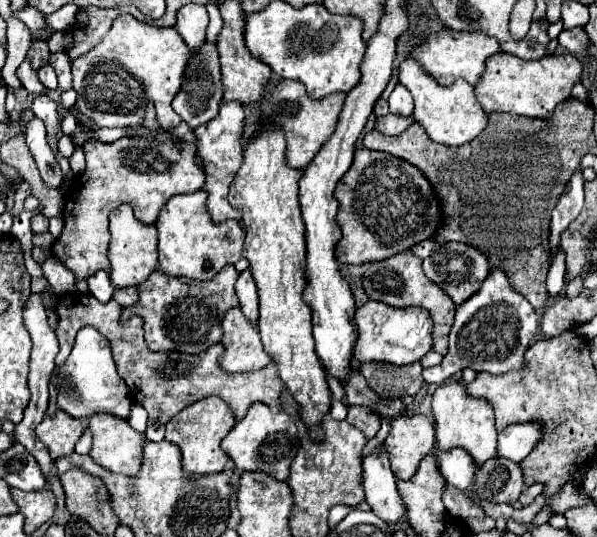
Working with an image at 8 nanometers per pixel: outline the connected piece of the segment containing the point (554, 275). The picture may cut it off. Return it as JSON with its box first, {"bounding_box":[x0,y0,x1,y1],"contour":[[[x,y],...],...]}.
{"bounding_box":[548,247,566,297],"contour":[[[558,247],[554,257],[552,257],[552,265],[550,265],[550,271],[548,271],[548,293],[552,297],[558,297],[562,291],[564,291],[564,273],[566,273],[566,267],[564,267],[564,253],[562,249]]]}

